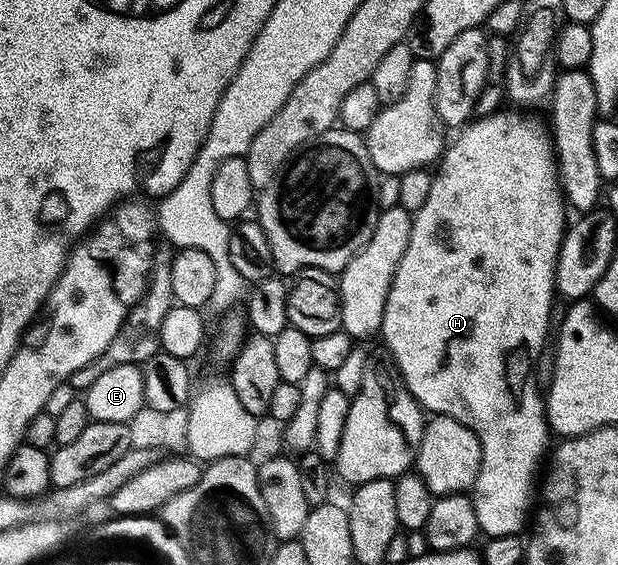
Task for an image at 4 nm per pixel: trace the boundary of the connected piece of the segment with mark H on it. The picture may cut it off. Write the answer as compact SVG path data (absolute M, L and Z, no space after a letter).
M498 112L495 114L489 114L486 118L477 118L470 121L468 125L460 131L461 134L457 139L448 143L447 149L442 153L439 159L439 165L436 167L433 174L433 183L431 184L431 193L427 196L427 204L423 204L423 208L419 208L413 214L413 227L411 228L411 240L409 241L409 247L407 252L403 252L403 260L399 260L399 268L395 272L395 280L391 284L391 292L387 296L387 304L385 305L385 311L383 312L383 324L379 331L379 338L382 338L384 349L388 350L395 365L397 371L401 374L401 378L405 381L405 387L413 394L413 399L423 407L430 415L436 416L439 414L446 414L451 416L455 420L459 420L465 426L469 426L477 434L477 439L481 441L481 471L479 476L475 480L471 491L471 497L473 499L473 507L475 508L475 516L479 520L481 525L480 533L488 536L489 538L498 538L499 536L507 536L508 534L520 535L521 529L526 529L527 523L531 518L531 507L535 502L535 482L533 486L533 477L537 474L537 465L542 462L546 457L547 451L550 449L549 438L551 439L551 431L549 429L549 419L545 417L545 403L542 395L539 393L539 387L535 381L535 367L537 365L537 357L546 349L545 337L550 337L551 326L549 330L549 313L553 310L553 298L555 299L556 284L555 272L556 272L556 258L559 256L560 244L564 240L565 232L567 229L567 219L565 220L565 212L567 213L567 205L564 195L561 192L560 180L557 178L557 158L554 154L553 139L550 131L541 122L536 122L533 118L528 118L528 113L517 112L521 114L505 114L506 112Z

